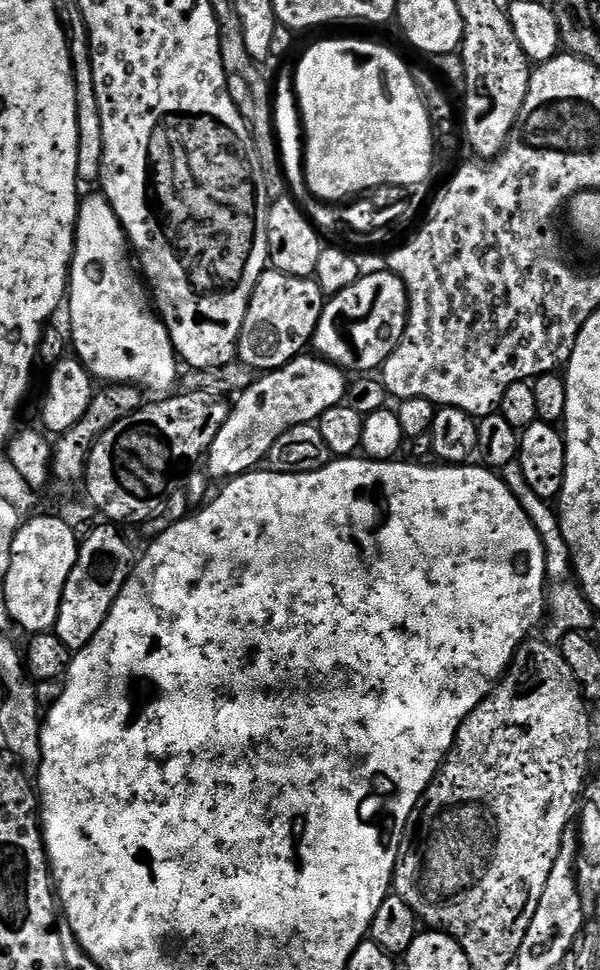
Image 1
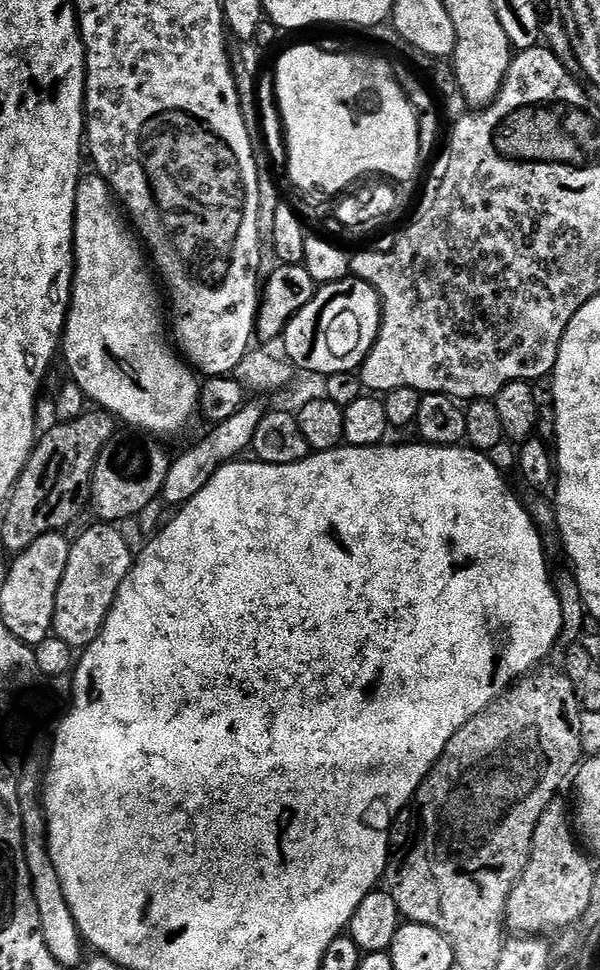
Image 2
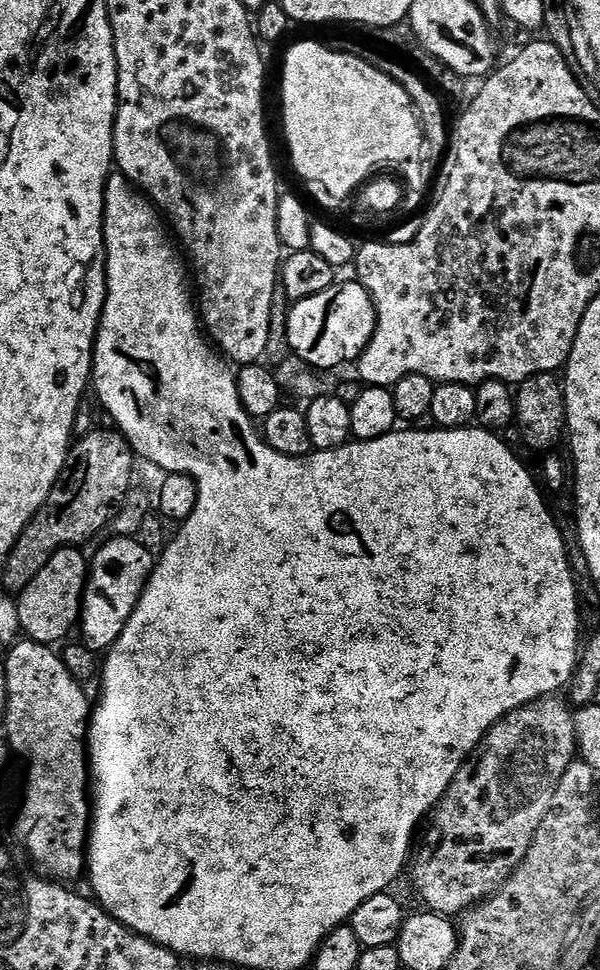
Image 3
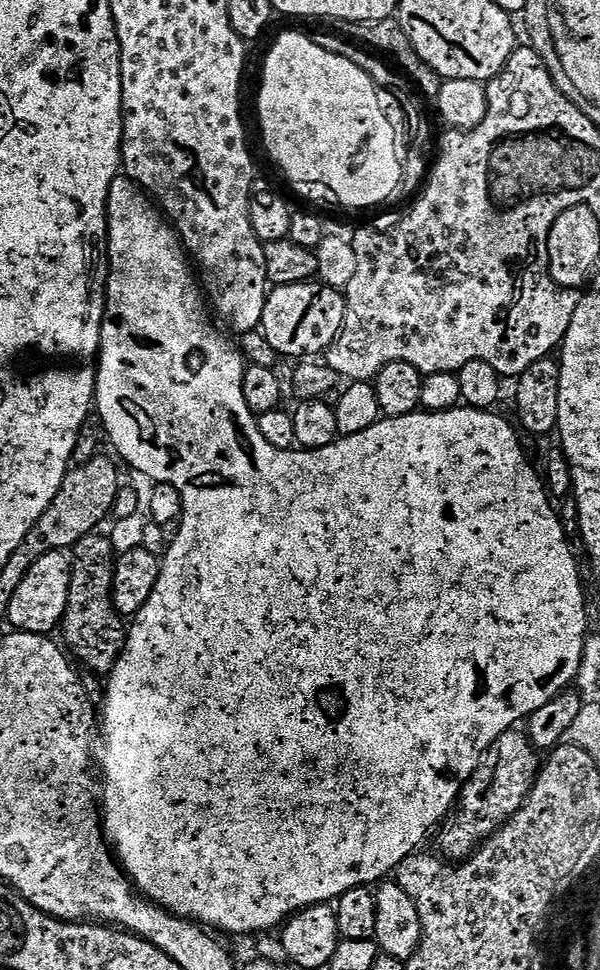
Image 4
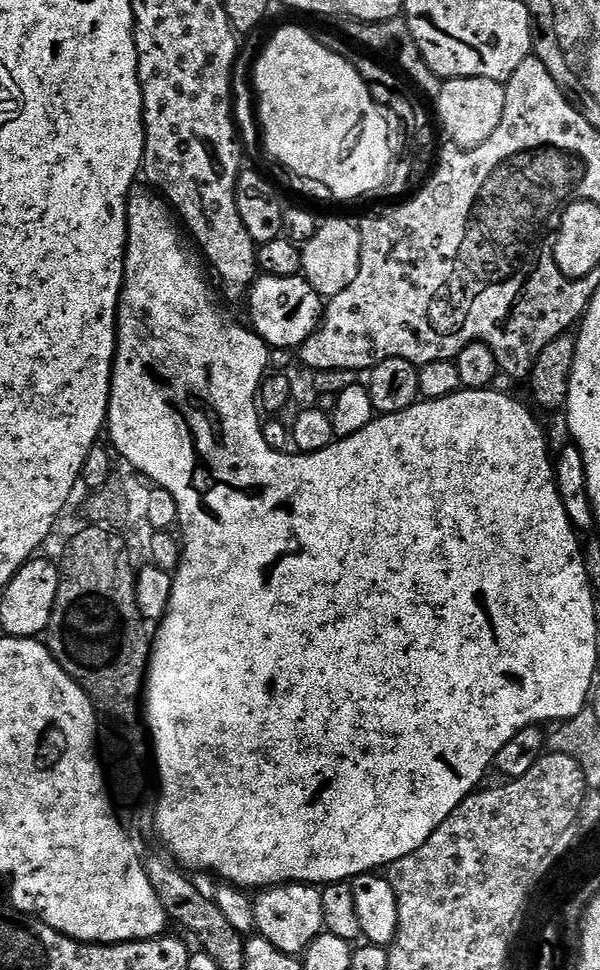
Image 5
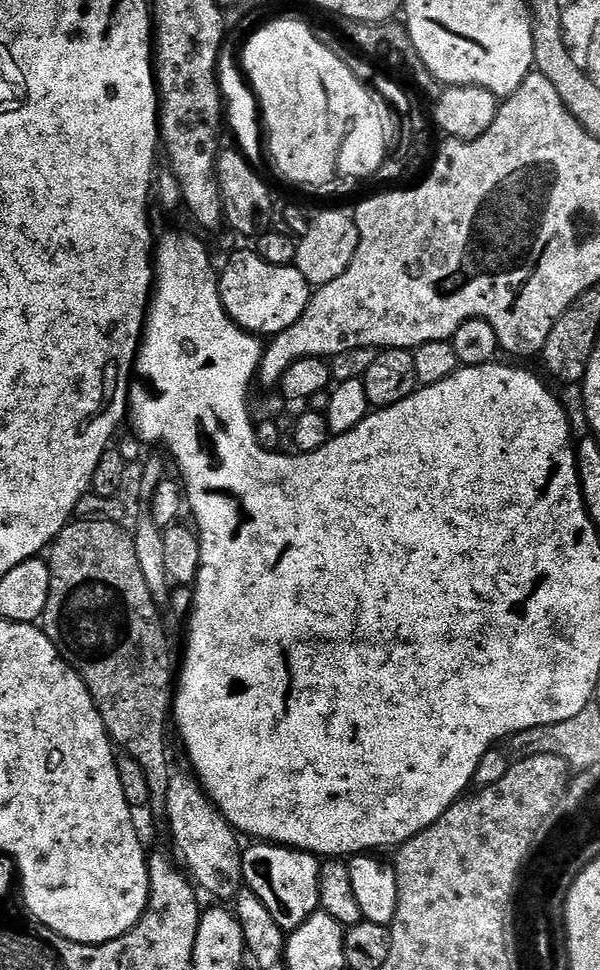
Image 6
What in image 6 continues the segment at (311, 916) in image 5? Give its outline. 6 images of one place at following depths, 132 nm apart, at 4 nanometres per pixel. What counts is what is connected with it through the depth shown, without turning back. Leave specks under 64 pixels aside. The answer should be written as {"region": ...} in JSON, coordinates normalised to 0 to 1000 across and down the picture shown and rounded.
{"region":[[[420,868],[405,875],[402,897],[405,910],[430,926],[437,926],[437,934],[457,942],[457,951],[475,959],[503,955],[533,936],[533,904],[535,888],[518,878],[500,878],[493,874],[475,874],[472,870]]]}

